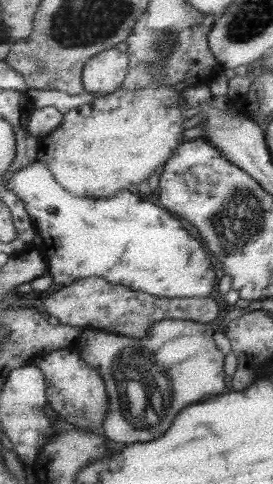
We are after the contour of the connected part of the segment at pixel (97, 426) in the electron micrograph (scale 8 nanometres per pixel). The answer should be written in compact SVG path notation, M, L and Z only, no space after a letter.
M76 345L44 355L34 361L47 375L49 410L74 427L89 431L102 431L108 413L107 383L100 371L82 358Z

